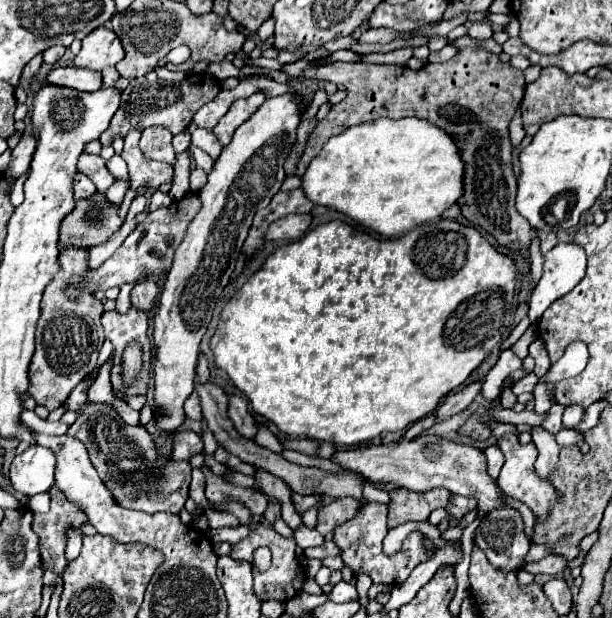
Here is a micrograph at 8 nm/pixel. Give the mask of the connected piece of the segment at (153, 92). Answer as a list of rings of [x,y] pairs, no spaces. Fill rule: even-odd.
[[[149,72],[141,78],[133,78],[133,80],[129,80],[127,88],[123,90],[121,106],[115,112],[109,128],[101,134],[99,142],[103,146],[111,146],[113,136],[125,136],[133,128],[147,128],[147,126],[163,126],[171,134],[185,132],[187,126],[191,124],[193,114],[203,104],[213,100],[219,94],[219,90],[221,90],[219,80],[209,74],[189,74],[181,82],[163,82],[157,78],[155,72]]]

